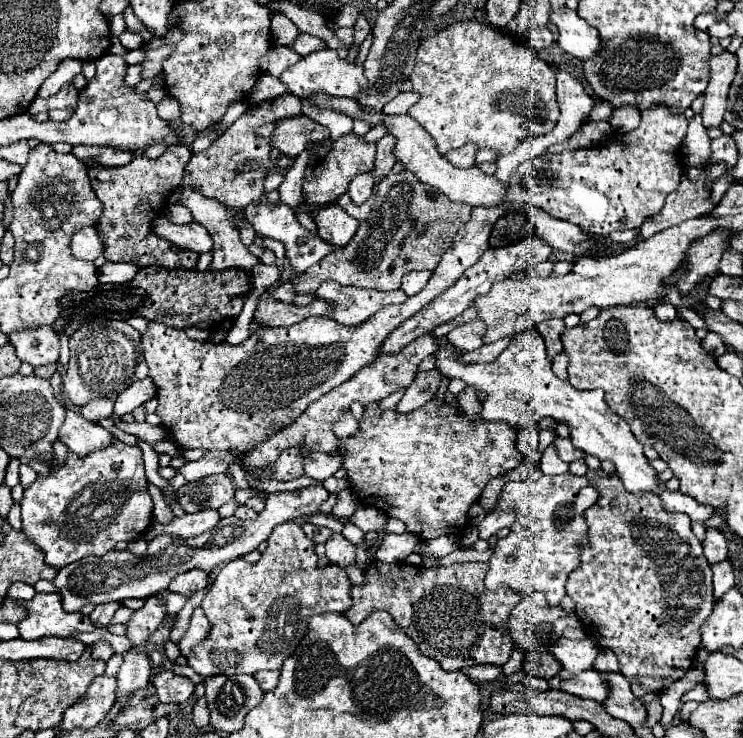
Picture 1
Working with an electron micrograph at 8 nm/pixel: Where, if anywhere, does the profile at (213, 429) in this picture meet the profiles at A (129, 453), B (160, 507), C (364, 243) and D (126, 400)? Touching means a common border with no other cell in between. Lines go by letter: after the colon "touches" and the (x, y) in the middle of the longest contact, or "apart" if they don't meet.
A: apart
B: apart
C: touches (453, 239)
D: touches (153, 385)

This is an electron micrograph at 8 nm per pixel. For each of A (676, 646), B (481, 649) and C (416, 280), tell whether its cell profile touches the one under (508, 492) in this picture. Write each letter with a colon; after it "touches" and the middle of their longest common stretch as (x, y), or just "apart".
A: touches (586, 530)
B: touches (500, 587)
C: apart

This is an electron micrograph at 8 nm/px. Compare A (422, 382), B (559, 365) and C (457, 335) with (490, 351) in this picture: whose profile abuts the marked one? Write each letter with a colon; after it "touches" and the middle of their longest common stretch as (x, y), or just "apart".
A: apart
B: apart
C: touches (473, 349)

